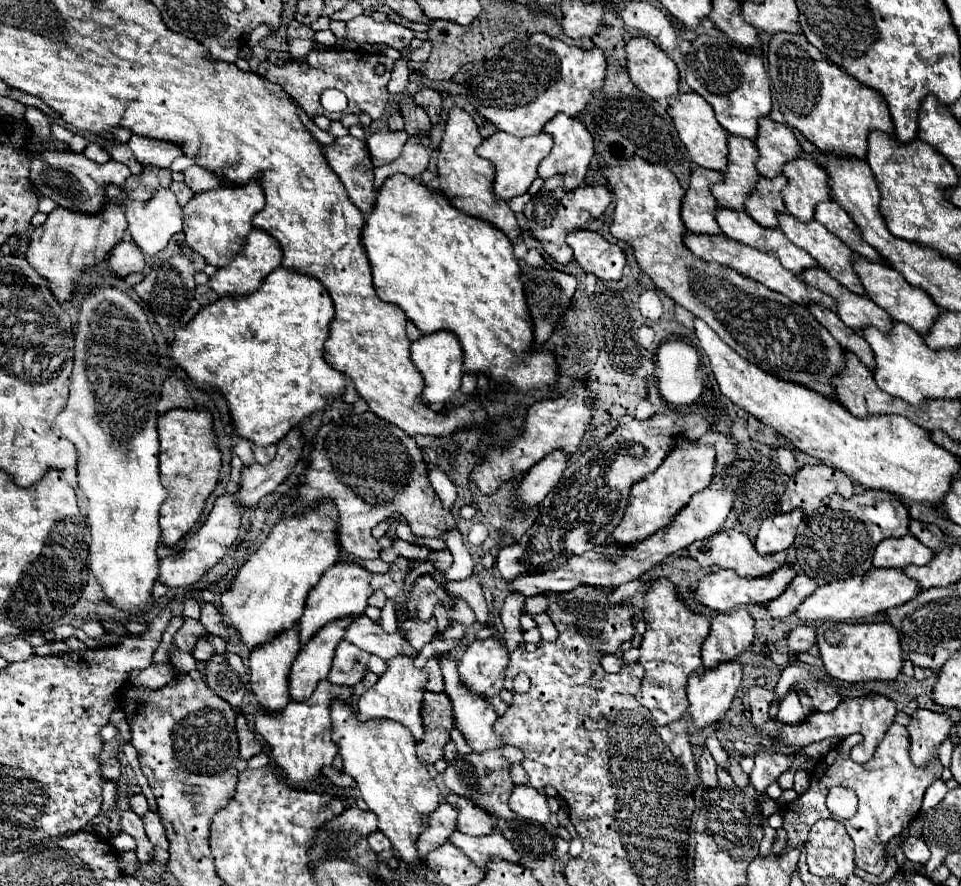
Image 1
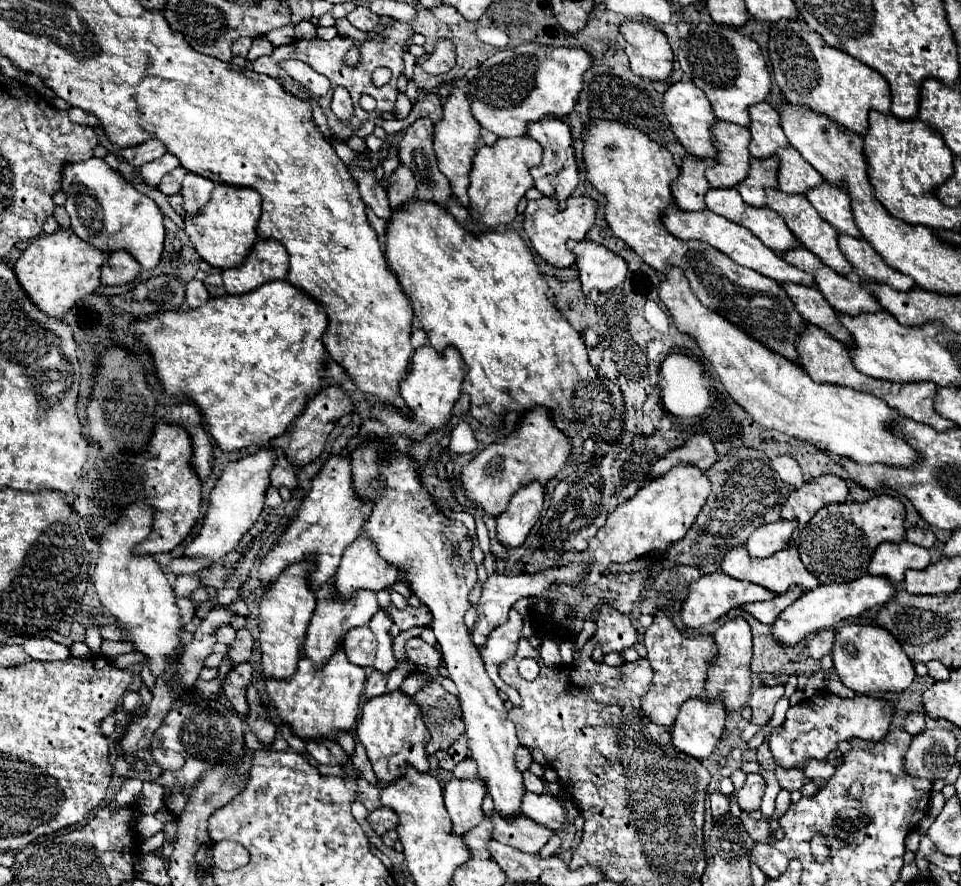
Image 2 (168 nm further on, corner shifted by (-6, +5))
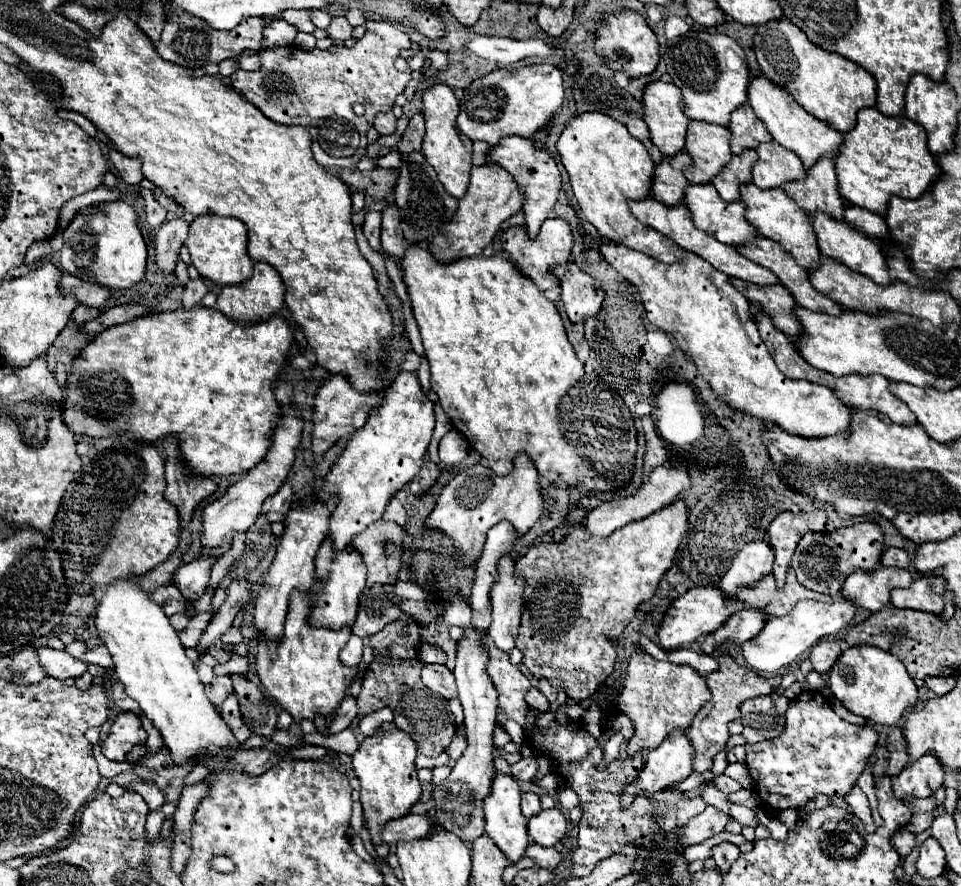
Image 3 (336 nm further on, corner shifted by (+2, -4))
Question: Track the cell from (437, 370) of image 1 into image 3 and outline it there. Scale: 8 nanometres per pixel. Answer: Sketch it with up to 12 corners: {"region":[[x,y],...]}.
{"region":[[401,372],[317,492],[343,550],[419,474],[435,426]]}

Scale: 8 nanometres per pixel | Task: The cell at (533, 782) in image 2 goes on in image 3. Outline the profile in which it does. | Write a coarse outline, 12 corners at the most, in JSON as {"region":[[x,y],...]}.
{"region":[[523,794],[523,814],[533,818],[541,812],[539,796]]}

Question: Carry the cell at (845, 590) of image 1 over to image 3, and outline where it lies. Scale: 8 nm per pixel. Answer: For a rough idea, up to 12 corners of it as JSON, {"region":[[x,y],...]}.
{"region":[[801,600],[741,646],[753,670],[777,672],[857,608]]}

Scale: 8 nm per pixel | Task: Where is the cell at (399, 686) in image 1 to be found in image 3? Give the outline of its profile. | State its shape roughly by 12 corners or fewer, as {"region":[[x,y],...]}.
{"region":[[383,724],[353,754],[365,826],[381,828],[421,798],[409,734]]}

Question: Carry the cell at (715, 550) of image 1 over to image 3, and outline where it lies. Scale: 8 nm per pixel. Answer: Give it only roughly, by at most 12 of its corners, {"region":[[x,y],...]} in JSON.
{"region":[[793,568],[783,588],[769,574],[737,594],[745,608],[785,616],[799,600],[831,600],[803,588]]}

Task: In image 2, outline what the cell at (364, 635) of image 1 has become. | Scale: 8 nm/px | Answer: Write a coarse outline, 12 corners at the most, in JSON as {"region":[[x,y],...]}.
{"region":[[421,637],[405,643],[407,657],[417,665],[439,669],[441,655]]}

